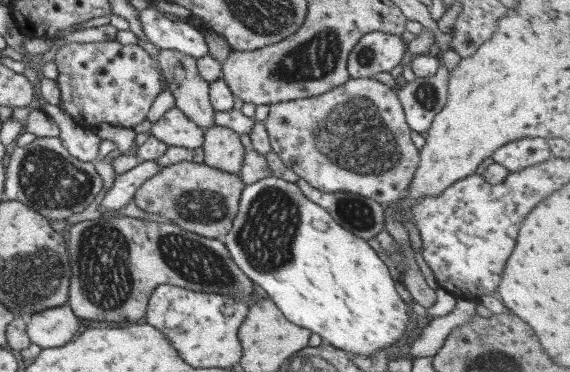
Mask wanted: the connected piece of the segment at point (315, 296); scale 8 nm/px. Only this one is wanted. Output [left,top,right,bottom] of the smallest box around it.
[215,176,410,356]

